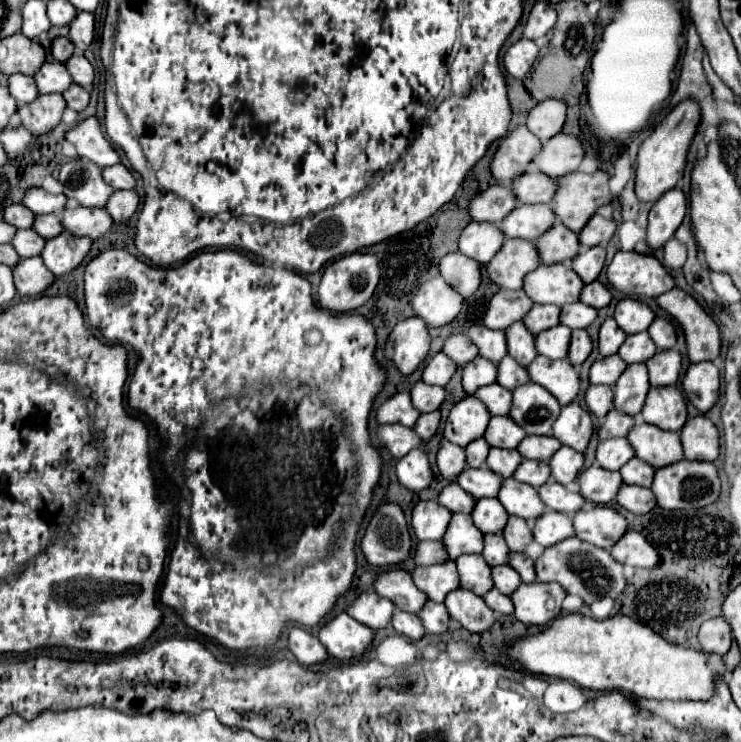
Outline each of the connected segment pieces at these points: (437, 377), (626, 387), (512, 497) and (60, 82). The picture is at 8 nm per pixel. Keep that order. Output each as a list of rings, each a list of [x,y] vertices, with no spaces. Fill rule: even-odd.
[[[439,352],[437,356],[429,358],[429,362],[423,370],[423,382],[447,386],[447,382],[453,378],[455,372],[457,372],[457,364],[451,358],[447,358],[443,352]]]
[[[633,364],[623,372],[619,382],[613,386],[615,392],[615,408],[619,412],[627,412],[631,416],[637,416],[645,404],[645,396],[649,392],[649,374],[645,364]]]
[[[515,478],[503,480],[503,492],[499,492],[499,502],[505,506],[505,510],[513,516],[519,516],[527,522],[535,522],[535,516],[543,514],[545,504],[541,502],[535,488],[529,484],[517,482]]]
[[[45,62],[43,68],[35,74],[35,82],[37,82],[37,88],[41,94],[51,94],[51,92],[63,94],[73,84],[73,78],[67,72],[65,64]]]

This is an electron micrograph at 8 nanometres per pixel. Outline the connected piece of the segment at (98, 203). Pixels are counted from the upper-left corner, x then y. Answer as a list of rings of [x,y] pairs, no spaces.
[[[85,158],[67,162],[61,168],[59,180],[65,186],[65,196],[87,208],[105,208],[107,200],[115,192],[115,188],[103,180],[101,166]]]

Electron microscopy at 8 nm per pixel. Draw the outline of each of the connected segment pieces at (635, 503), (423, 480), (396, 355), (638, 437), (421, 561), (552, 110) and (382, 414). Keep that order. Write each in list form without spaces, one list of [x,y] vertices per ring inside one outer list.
[[[625,484],[625,488],[619,490],[617,502],[635,514],[647,514],[657,504],[651,488],[639,488],[639,486],[627,486],[627,484]]]
[[[411,450],[405,458],[397,462],[397,476],[403,486],[413,492],[429,488],[433,480],[433,470],[423,450]]]
[[[413,316],[401,320],[389,336],[389,356],[403,374],[413,374],[429,354],[427,324]]]
[[[637,422],[629,432],[629,442],[635,448],[637,458],[647,460],[655,468],[675,464],[683,460],[683,446],[679,432],[667,432],[653,424]]]
[[[419,542],[417,552],[415,552],[415,564],[417,566],[429,566],[429,564],[443,564],[447,562],[447,550],[443,542]]]
[[[543,100],[527,116],[527,128],[541,140],[549,140],[555,134],[563,132],[567,118],[567,106],[563,100]]]
[[[401,392],[401,394],[391,396],[377,410],[379,424],[401,424],[401,426],[413,428],[419,416],[421,416],[419,410],[411,404],[411,394],[409,392]]]

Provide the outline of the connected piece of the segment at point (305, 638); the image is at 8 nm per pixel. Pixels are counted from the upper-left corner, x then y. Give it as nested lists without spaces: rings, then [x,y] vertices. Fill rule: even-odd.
[[[299,626],[289,628],[289,650],[295,654],[297,662],[303,664],[303,666],[321,664],[329,658],[327,648],[319,642],[319,638],[305,632]]]

